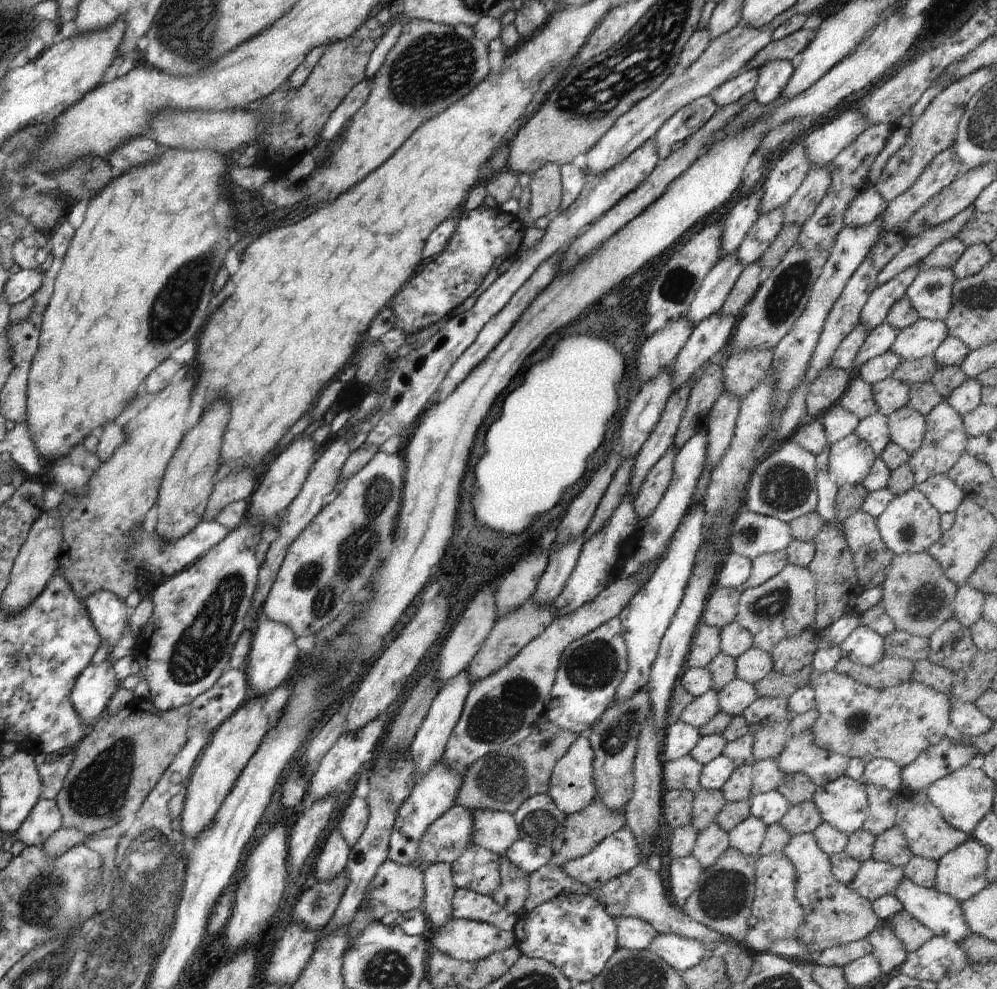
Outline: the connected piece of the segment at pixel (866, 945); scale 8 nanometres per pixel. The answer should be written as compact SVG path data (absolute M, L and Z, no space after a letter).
M863 939L820 951L818 960L814 960L814 962L816 965L844 968L865 955L871 955L871 953L872 944L867 939Z

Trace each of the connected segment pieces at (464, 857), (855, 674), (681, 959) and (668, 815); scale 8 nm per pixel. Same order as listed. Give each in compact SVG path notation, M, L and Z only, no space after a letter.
M471 844L450 866L456 889L491 896L500 887L499 856L479 845Z
M884 656L877 664L866 667L842 657L833 670L855 679L858 683L883 690L911 681L913 662L899 657Z
M658 934L649 950L678 972L699 966L704 960L715 956L714 950L703 943L674 934Z
M665 790L663 794L663 814L671 829L691 825L695 794L690 790Z

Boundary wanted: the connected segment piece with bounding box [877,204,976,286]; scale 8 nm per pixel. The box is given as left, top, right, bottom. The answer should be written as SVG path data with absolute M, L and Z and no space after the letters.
M973 204L954 216L946 223L941 223L919 236L909 238L907 244L899 254L896 254L884 269L878 274L877 285L885 284L893 280L906 268L918 265L928 254L931 254L940 244L954 239L968 223L968 220L976 213Z

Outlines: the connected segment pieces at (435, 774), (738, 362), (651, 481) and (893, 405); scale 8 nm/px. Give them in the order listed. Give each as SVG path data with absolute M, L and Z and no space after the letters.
M440 762L412 788L410 796L397 811L395 824L389 839L388 857L399 866L418 864L419 845L427 829L456 804L456 796L462 785L460 773L446 769Z
M743 349L726 357L724 385L726 391L742 400L764 379L773 362L773 350Z
M672 445L664 454L664 457L654 464L650 473L646 476L638 495L632 500L631 504L638 520L649 518L664 498L674 475L677 452L678 450Z
M893 377L886 378L872 385L872 393L879 412L888 417L899 409L906 407L909 402L910 384L898 381Z

